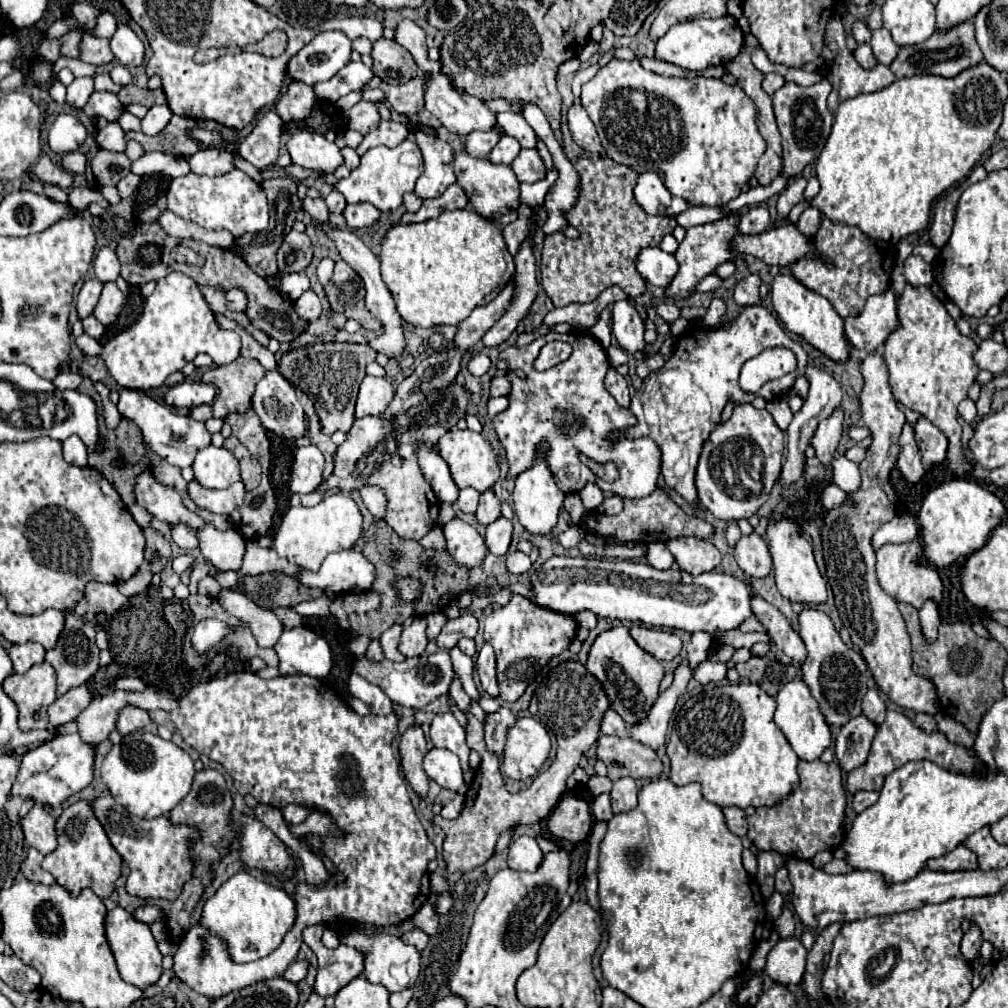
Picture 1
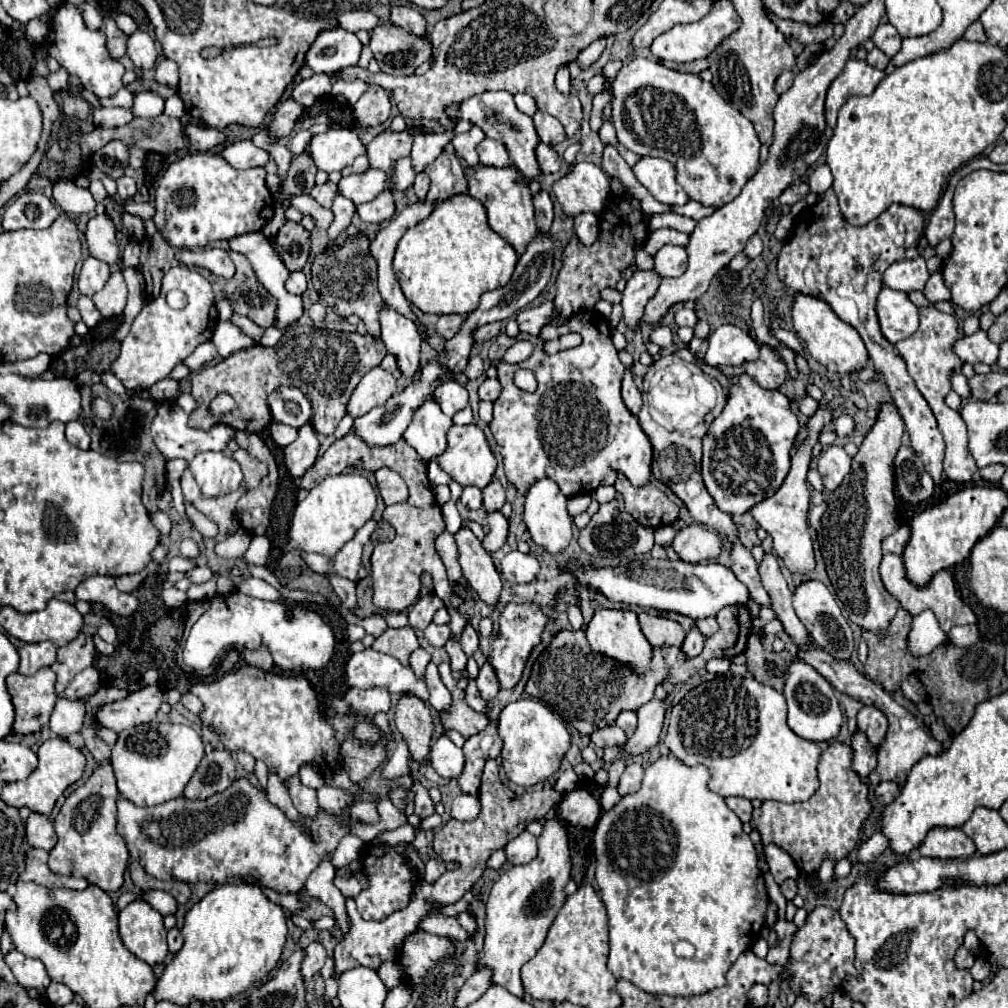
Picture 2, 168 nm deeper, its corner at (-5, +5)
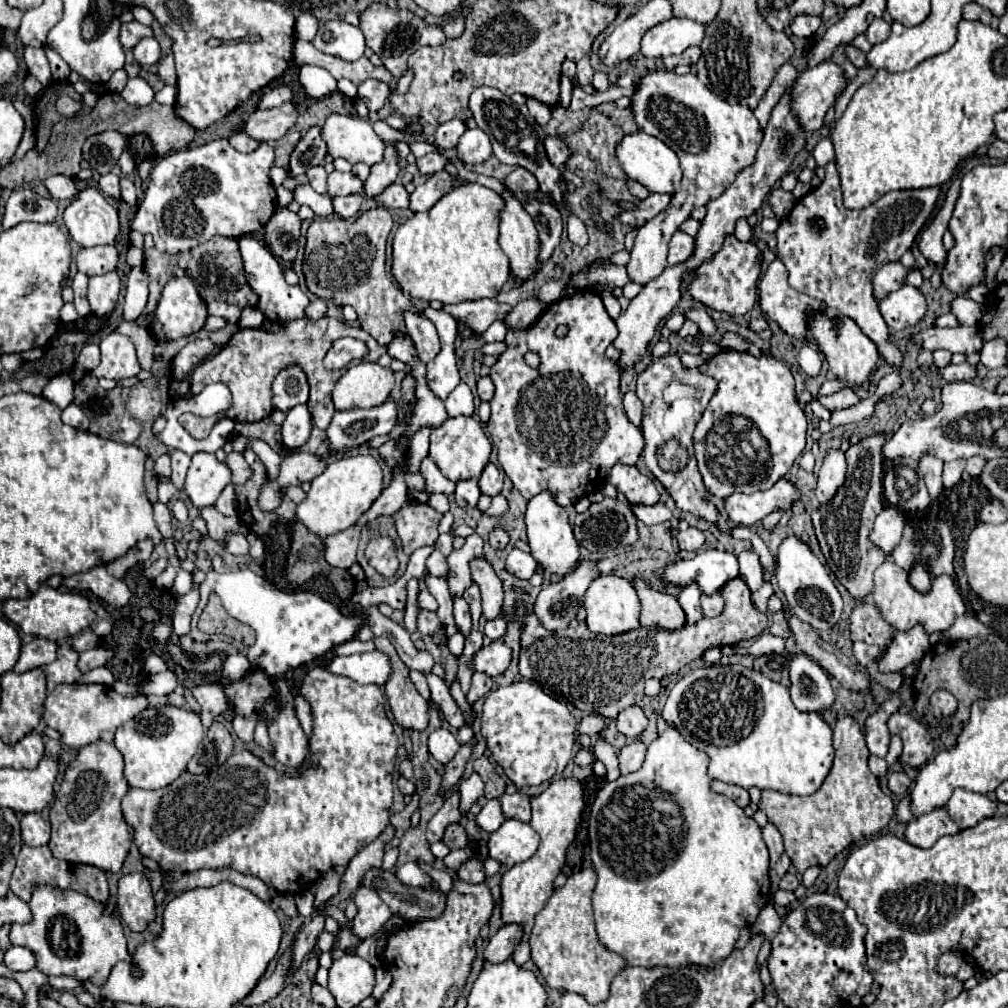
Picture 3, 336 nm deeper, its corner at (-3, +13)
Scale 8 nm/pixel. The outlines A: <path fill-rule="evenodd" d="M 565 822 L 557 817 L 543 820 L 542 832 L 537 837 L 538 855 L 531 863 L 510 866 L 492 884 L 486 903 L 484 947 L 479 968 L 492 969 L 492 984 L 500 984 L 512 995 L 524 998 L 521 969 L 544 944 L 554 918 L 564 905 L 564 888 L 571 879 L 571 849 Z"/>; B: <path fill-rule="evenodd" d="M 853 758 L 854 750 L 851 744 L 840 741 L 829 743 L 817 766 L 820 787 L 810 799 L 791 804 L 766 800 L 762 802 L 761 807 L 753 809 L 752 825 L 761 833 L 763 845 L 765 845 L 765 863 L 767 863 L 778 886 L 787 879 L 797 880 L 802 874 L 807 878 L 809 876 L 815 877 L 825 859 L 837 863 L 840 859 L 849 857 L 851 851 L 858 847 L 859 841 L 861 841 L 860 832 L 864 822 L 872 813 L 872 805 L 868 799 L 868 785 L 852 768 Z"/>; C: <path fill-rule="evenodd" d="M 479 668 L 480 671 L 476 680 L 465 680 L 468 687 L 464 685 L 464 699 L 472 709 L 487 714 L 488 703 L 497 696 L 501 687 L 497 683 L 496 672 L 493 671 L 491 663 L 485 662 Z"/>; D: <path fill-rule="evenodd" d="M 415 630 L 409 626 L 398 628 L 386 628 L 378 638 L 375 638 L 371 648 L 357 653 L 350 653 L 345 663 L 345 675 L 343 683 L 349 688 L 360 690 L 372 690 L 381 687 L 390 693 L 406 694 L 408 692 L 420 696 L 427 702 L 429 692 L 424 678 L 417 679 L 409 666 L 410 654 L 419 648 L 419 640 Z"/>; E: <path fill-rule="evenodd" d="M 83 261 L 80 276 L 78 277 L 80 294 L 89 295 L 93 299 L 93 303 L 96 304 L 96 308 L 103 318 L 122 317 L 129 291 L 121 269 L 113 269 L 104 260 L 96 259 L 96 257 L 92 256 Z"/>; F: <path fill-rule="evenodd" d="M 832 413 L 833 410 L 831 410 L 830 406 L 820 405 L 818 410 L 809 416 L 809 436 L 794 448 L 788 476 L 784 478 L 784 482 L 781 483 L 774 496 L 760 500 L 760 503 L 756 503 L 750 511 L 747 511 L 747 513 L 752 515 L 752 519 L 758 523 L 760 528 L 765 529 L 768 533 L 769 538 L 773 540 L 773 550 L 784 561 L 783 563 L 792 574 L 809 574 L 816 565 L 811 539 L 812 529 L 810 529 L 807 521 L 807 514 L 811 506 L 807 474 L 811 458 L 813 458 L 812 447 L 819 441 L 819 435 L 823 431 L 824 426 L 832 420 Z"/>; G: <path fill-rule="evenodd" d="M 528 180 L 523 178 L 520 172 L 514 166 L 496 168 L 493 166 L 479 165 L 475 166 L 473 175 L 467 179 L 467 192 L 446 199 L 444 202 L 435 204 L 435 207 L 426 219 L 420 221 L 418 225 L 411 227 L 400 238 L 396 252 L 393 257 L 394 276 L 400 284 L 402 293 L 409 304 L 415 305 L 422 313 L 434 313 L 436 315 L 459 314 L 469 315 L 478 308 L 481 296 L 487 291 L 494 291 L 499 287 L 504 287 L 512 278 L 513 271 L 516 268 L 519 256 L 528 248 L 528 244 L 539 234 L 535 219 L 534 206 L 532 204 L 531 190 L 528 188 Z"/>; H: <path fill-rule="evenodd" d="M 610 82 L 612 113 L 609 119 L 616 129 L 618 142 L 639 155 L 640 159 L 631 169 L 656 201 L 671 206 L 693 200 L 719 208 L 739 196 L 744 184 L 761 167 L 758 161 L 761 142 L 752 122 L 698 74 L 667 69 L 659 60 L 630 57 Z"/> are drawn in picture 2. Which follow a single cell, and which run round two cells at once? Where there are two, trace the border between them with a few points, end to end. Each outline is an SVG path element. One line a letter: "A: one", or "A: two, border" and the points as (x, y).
A: one
B: two, border (765, 846), (768, 843), (772, 843), (783, 848), (789, 854), (801, 874)
C: two, border (475, 680), (474, 683), (477, 691), (488, 702)
D: two, border (371, 648), (392, 654), (404, 665), (409, 666)
E: two, border (114, 269), (103, 286), (90, 297)
F: one
G: two, border (467, 191), (483, 205), (488, 224), (519, 255)
H: two, border (640, 157), (655, 155), (666, 158), (675, 167), (676, 181), (689, 199)

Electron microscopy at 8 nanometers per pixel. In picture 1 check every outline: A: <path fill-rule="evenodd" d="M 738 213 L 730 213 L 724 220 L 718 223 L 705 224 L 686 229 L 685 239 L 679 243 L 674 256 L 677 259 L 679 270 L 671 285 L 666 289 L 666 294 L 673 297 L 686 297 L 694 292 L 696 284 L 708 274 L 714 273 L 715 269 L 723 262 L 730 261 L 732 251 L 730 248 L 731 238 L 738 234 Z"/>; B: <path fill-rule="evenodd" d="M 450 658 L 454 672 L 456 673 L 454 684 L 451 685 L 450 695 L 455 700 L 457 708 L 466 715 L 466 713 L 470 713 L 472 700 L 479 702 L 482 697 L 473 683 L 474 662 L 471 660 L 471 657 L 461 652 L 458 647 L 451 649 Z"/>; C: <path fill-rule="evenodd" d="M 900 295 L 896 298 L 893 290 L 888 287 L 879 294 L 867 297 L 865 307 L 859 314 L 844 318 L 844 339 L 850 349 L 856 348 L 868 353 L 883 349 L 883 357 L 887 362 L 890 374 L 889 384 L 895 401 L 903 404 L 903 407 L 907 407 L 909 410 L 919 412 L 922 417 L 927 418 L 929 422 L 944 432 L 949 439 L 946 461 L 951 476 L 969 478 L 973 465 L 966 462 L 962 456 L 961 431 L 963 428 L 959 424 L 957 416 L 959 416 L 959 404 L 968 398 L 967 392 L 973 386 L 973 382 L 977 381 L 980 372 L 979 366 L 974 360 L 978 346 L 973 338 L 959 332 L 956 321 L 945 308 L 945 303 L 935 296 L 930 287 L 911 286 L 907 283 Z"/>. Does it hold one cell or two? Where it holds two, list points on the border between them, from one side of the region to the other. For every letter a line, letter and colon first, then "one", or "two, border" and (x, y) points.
A: one
B: two, border (457, 676), (462, 689), (472, 699)
C: two, border (896, 298), (897, 324), (884, 340), (883, 348)

